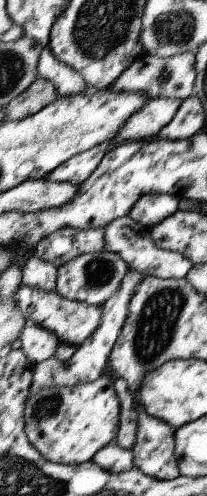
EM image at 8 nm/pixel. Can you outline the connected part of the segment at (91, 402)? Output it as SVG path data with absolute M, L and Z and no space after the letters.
M106 372L94 382L52 387L29 395L24 411L25 433L43 459L79 465L91 461L97 451L116 439L120 411L114 378Z

